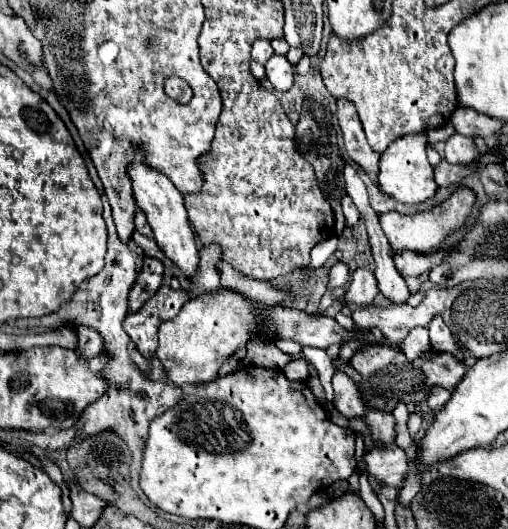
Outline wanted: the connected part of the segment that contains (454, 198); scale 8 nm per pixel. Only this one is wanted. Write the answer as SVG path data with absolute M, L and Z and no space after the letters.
M459 188L455 194L449 196L449 200L445 200L441 206L437 206L429 212L421 212L415 216L401 216L399 212L383 212L383 214L379 214L379 222L381 222L381 228L387 236L387 240L391 242L391 246L397 252L401 252L401 250L431 252L433 248L437 248L443 242L443 238L449 234L449 230L459 228L467 220L467 214L471 212L473 204L475 204L473 192L467 188Z

